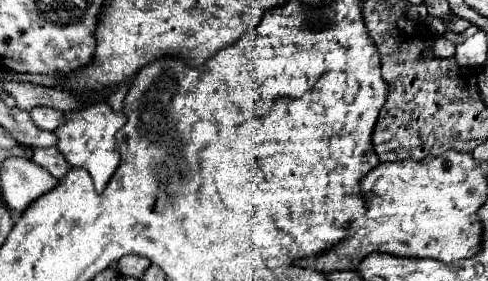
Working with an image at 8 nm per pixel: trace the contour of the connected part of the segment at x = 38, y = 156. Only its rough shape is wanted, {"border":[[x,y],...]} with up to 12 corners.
{"border":[[57,147],[33,149],[31,161],[63,179],[69,163]]}

